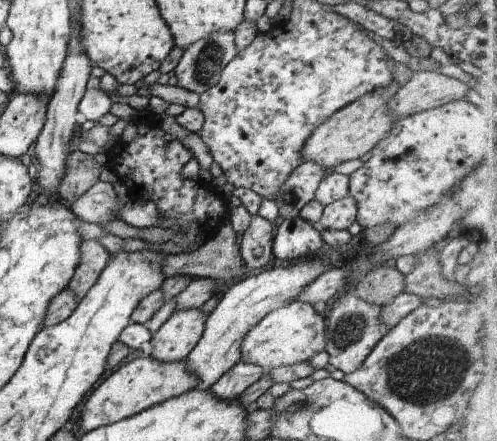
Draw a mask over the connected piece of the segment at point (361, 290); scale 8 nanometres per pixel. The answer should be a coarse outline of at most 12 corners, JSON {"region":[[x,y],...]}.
{"region":[[393,263],[369,271],[354,288],[382,307],[403,293],[405,276]]}

